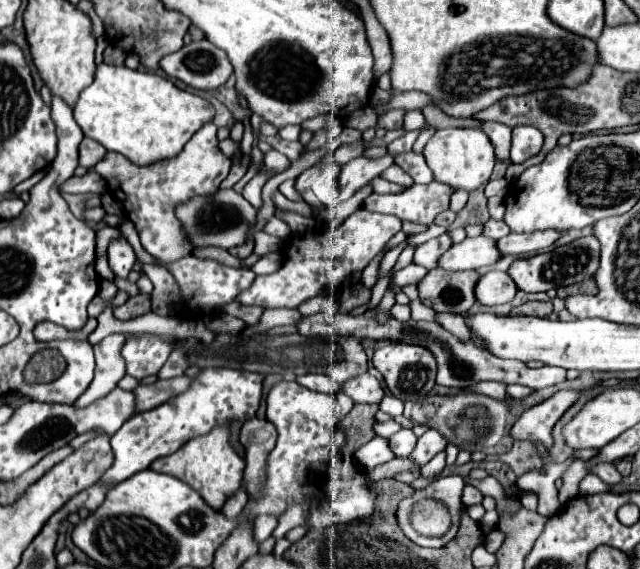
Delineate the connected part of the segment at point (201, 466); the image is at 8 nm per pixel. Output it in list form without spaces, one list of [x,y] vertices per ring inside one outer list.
[[[226,423],[226,425],[216,425],[210,433],[202,435],[202,437],[194,437],[194,439],[186,441],[186,445],[182,445],[182,449],[154,461],[150,465],[150,469],[158,471],[158,473],[174,475],[174,477],[186,481],[188,485],[198,489],[198,493],[214,509],[222,509],[224,501],[240,487],[240,481],[244,477],[244,459],[230,445],[230,425]]]

